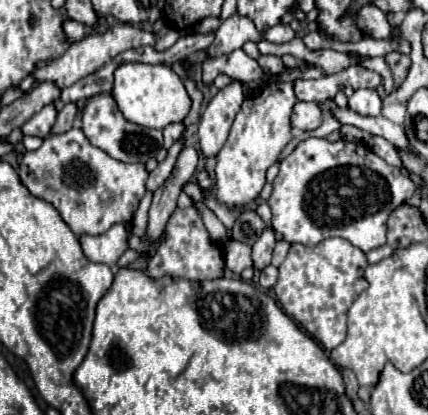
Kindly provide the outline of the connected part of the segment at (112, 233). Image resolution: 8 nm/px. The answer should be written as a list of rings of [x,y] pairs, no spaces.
[[[114,225],[102,235],[80,235],[80,245],[84,255],[94,263],[114,265],[118,257],[128,249],[128,235],[124,225]]]

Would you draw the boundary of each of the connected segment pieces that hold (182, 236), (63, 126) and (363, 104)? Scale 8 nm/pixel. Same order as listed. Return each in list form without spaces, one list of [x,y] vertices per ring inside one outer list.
[[[188,207],[188,209],[176,209],[172,213],[172,217],[168,219],[166,231],[164,231],[164,239],[158,247],[158,251],[154,253],[154,257],[150,259],[146,273],[150,275],[150,279],[162,279],[162,277],[170,277],[170,279],[190,279],[190,281],[212,281],[212,279],[220,279],[224,277],[224,247],[220,243],[214,243],[204,221],[202,215],[196,207]]]
[[[72,103],[70,105],[64,105],[64,109],[56,117],[54,127],[50,129],[50,135],[60,135],[60,133],[72,129],[74,127],[74,121],[76,121],[76,105],[72,105]]]
[[[356,89],[348,99],[348,107],[358,115],[380,115],[382,99],[376,89]]]

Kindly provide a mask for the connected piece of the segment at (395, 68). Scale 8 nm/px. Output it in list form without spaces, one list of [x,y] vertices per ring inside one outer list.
[[[388,53],[386,55],[386,63],[390,65],[392,73],[394,73],[394,83],[400,85],[408,73],[410,67],[410,57],[408,55],[400,55],[400,53]]]

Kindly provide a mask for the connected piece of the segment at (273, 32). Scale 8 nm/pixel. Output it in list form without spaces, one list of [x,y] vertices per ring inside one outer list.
[[[274,25],[274,27],[268,27],[266,31],[262,31],[262,37],[272,43],[288,43],[288,41],[296,39],[296,35],[298,33],[290,25]]]

